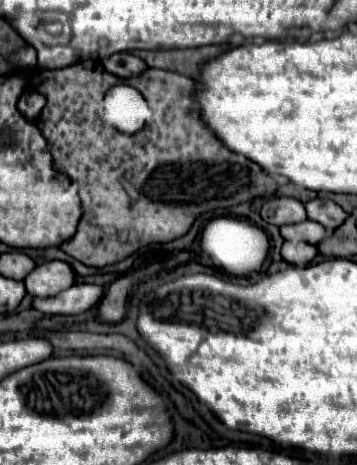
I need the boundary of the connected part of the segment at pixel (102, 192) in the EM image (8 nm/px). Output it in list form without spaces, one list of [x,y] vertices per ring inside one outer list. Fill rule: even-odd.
[[[86,60],[62,70],[38,70],[36,74],[30,76],[29,84],[32,90],[46,96],[46,106],[38,118],[38,128],[50,146],[54,170],[66,174],[72,182],[80,186],[82,218],[78,222],[78,228],[72,240],[62,242],[60,250],[64,250],[68,256],[76,258],[78,262],[86,266],[100,268],[106,264],[114,264],[130,256],[140,246],[146,246],[152,242],[176,240],[188,232],[188,228],[192,226],[198,214],[214,210],[214,208],[230,208],[230,206],[254,200],[256,196],[274,194],[276,190],[276,182],[272,180],[272,176],[268,176],[260,166],[256,166],[248,158],[242,158],[226,150],[216,140],[216,136],[204,128],[204,124],[196,116],[190,116],[190,112],[186,110],[186,104],[190,102],[194,80],[188,76],[168,72],[168,70],[148,68],[144,70],[144,74],[120,80],[114,74],[108,76],[108,72],[102,68],[100,62]],[[116,82],[134,86],[144,96],[144,100],[150,104],[152,110],[156,110],[156,104],[158,104],[156,124],[146,124],[136,134],[122,134],[114,126],[104,122],[102,98],[106,90],[114,86]],[[144,200],[150,200],[150,202],[158,200],[158,204],[144,206]]]

